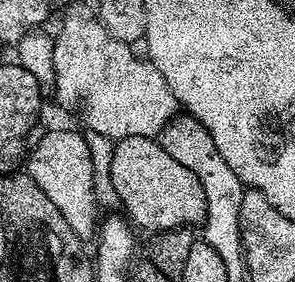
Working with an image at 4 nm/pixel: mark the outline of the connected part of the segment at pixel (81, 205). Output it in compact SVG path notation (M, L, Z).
M49 128L41 142L29 150L24 161L25 174L44 190L48 199L60 210L64 221L84 241L96 233L96 162L85 134L70 129Z

